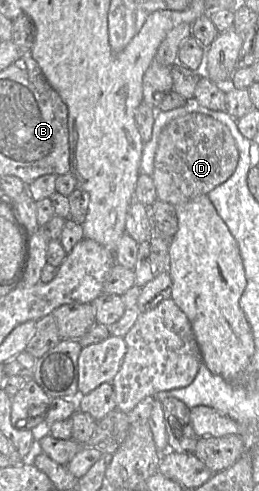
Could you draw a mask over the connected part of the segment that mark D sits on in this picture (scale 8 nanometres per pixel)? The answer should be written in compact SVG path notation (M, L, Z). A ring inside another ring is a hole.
M190 113L169 122L161 131L154 158L153 181L157 200L177 205L226 182L235 172L239 150L229 128L201 113Z

